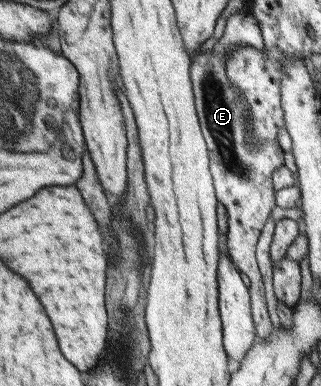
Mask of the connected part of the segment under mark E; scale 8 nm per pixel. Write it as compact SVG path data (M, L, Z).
M212 50L209 51L205 51L205 53L200 53L200 55L196 55L195 59L191 59L191 65L189 65L189 79L191 81L191 90L192 90L192 95L193 95L193 101L195 101L195 111L197 111L197 119L199 119L199 127L201 129L201 133L203 135L203 139L205 141L205 145L207 145L207 158L208 158L208 170L209 173L211 173L211 179L212 179L212 183L213 183L213 189L215 191L215 197L217 197L217 201L222 202L223 207L226 211L226 215L227 215L227 233L226 233L226 244L227 244L227 253L229 253L229 257L231 258L231 261L234 262L234 264L236 266L238 266L239 270L241 270L241 272L243 272L244 274L247 274L248 280L251 281L251 287L250 287L250 307L251 307L251 313L253 314L254 317L254 323L255 326L257 327L257 331L259 334L259 338L267 338L267 336L269 336L269 332L271 332L271 328L273 328L273 326L271 325L271 321L269 321L269 315L267 315L267 309L266 309L266 305L265 305L265 297L264 297L264 291L263 291L263 281L261 281L261 273L259 273L258 267L256 265L256 259L255 259L255 242L257 242L257 238L259 237L259 232L262 231L263 229L263 223L265 223L265 220L269 217L271 210L275 207L275 203L274 203L274 191L271 185L271 175L273 173L273 170L278 169L279 167L281 167L281 161L283 161L284 159L281 159L281 149L279 149L279 147L277 147L277 145L275 145L275 143L271 143L271 142L265 142L265 144L259 144L259 146L255 147L255 144L249 144L249 142L247 142L246 139L246 132L247 132L247 121L249 121L249 108L247 108L247 102L246 99L244 99L244 95L242 95L242 93L240 93L240 90L238 89L238 87L235 87L234 85L231 84L231 81L229 81L229 78L227 78L226 75L226 65L227 65L227 58L226 55L227 53L229 53L229 51L233 51L233 50L227 50L227 52L225 52L224 55L213 55Z

